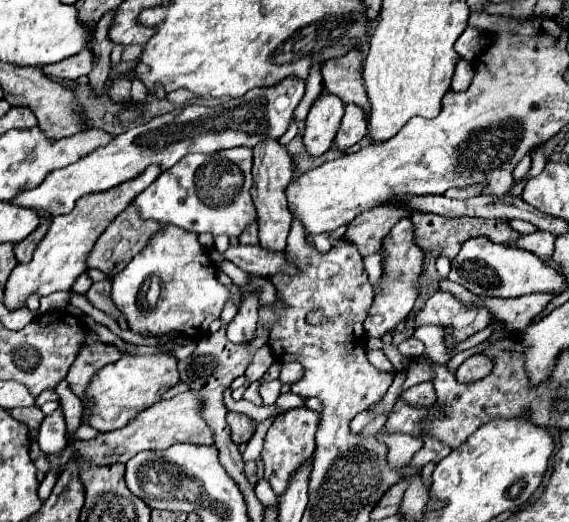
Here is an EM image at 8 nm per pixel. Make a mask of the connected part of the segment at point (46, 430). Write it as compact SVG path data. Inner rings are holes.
M58 408L52 414L46 414L40 424L40 436L38 446L46 454L60 454L66 446L66 420L62 414L62 408Z

